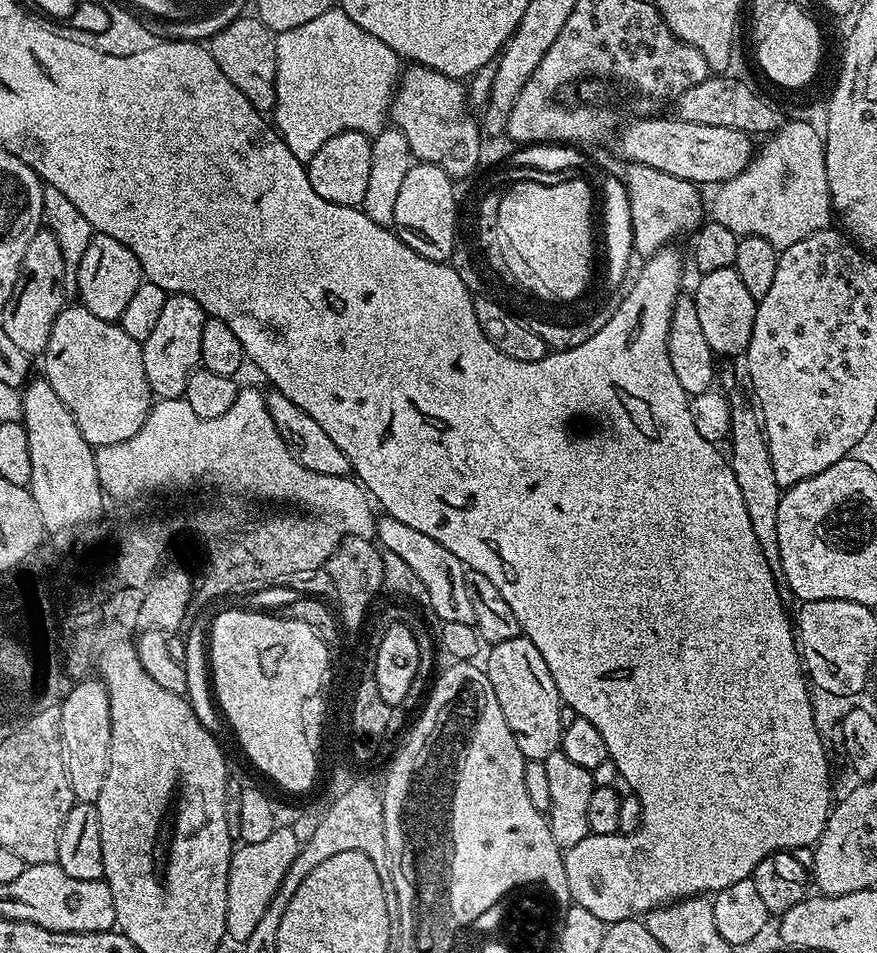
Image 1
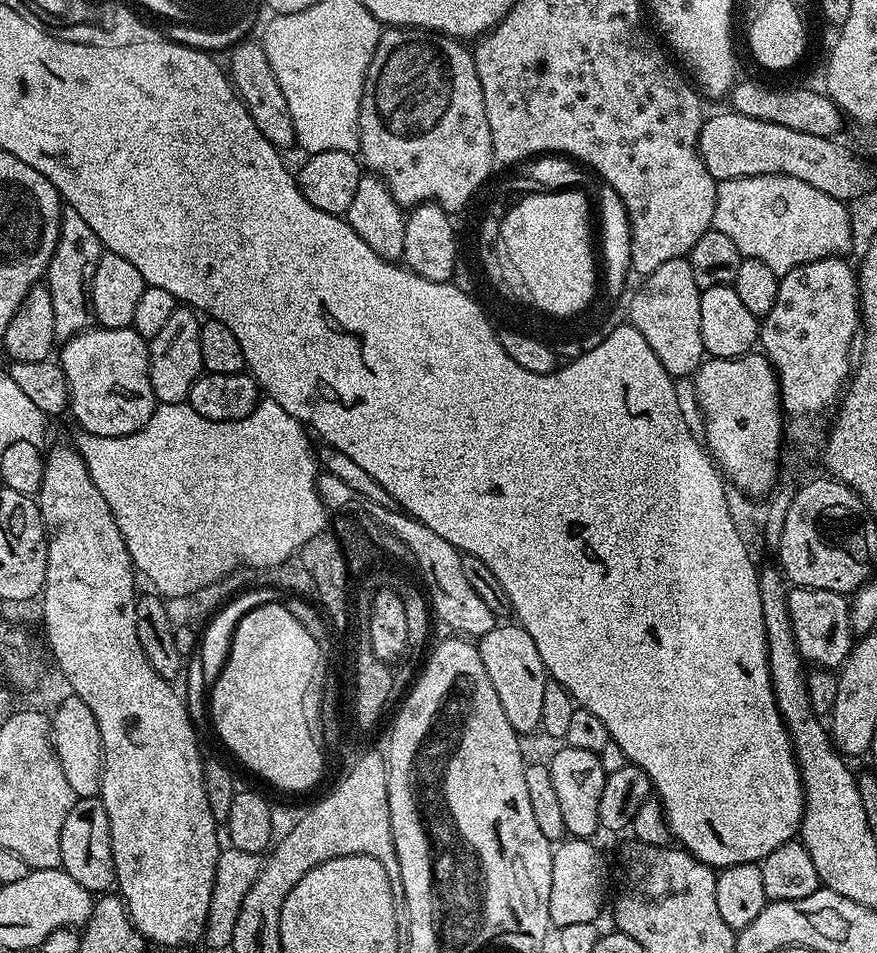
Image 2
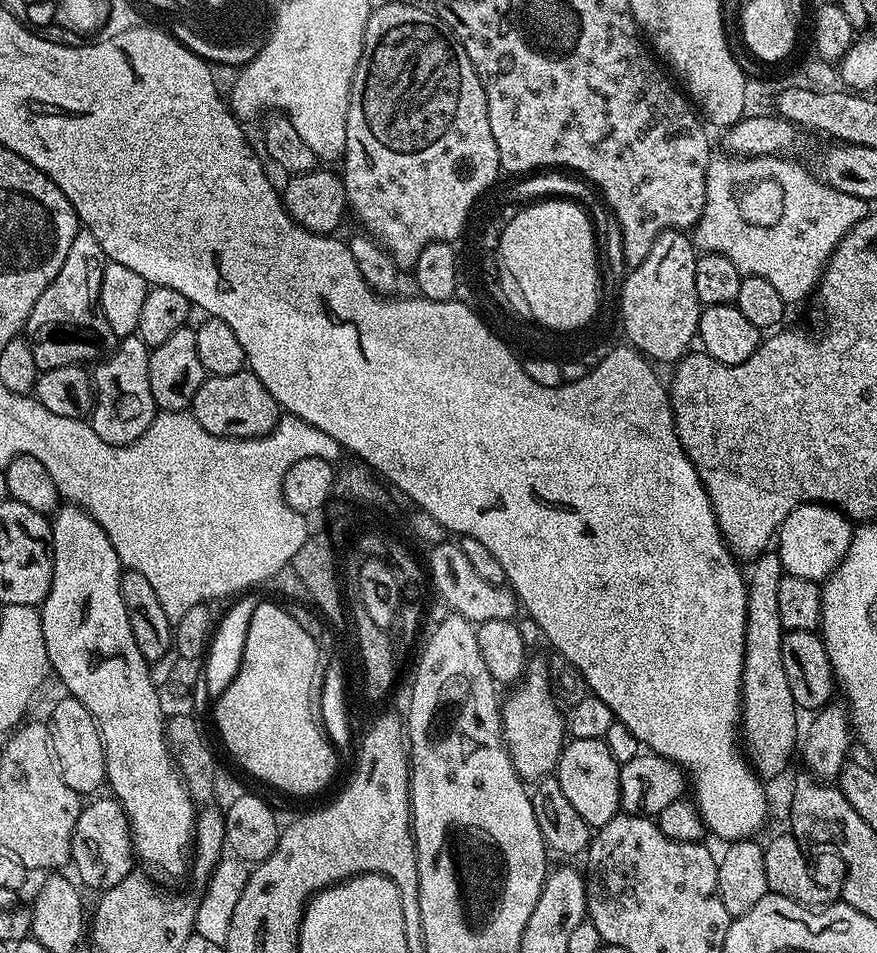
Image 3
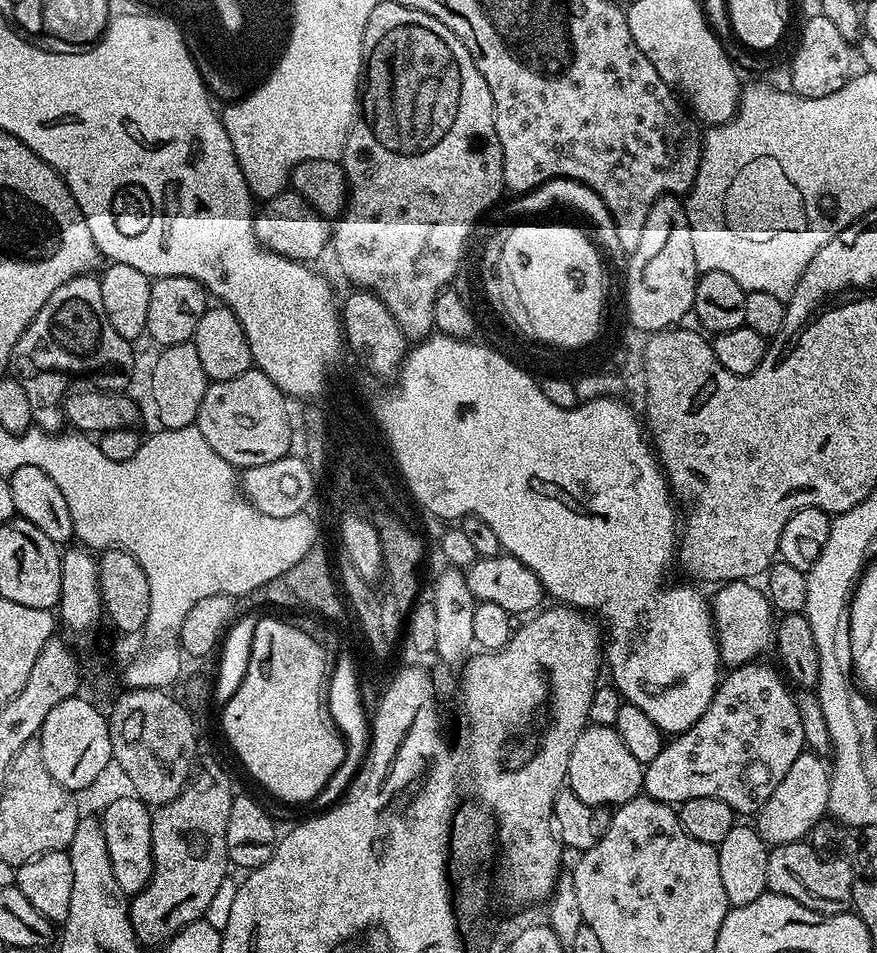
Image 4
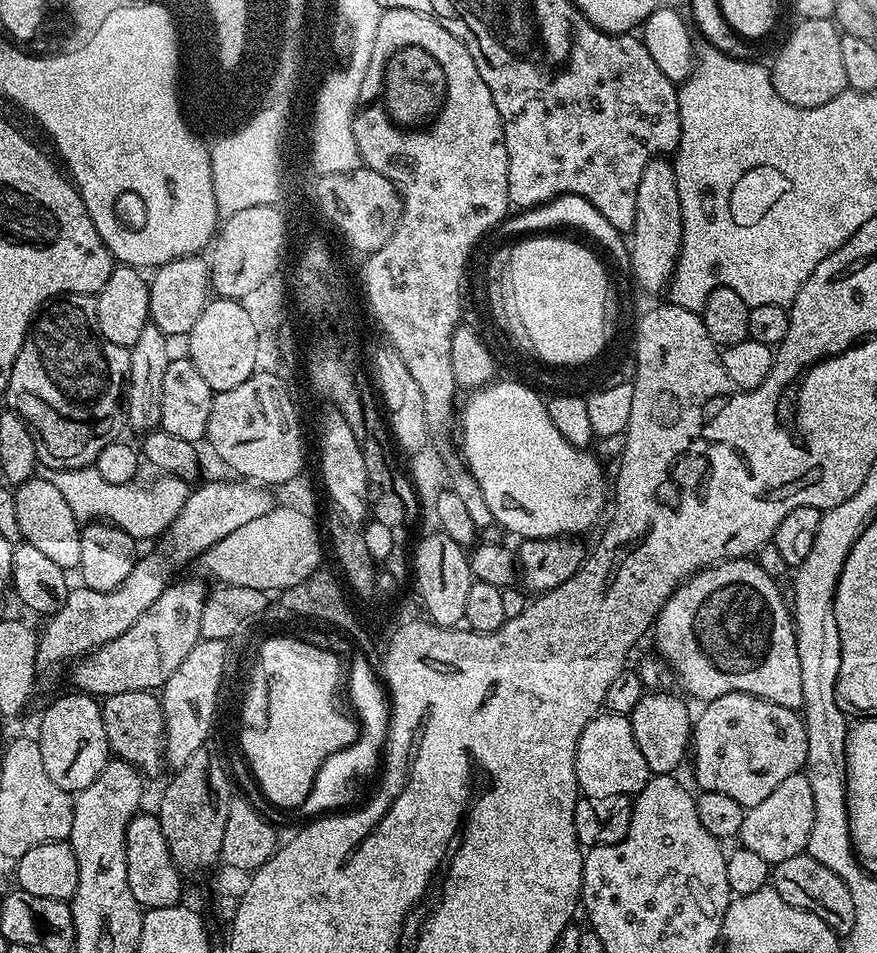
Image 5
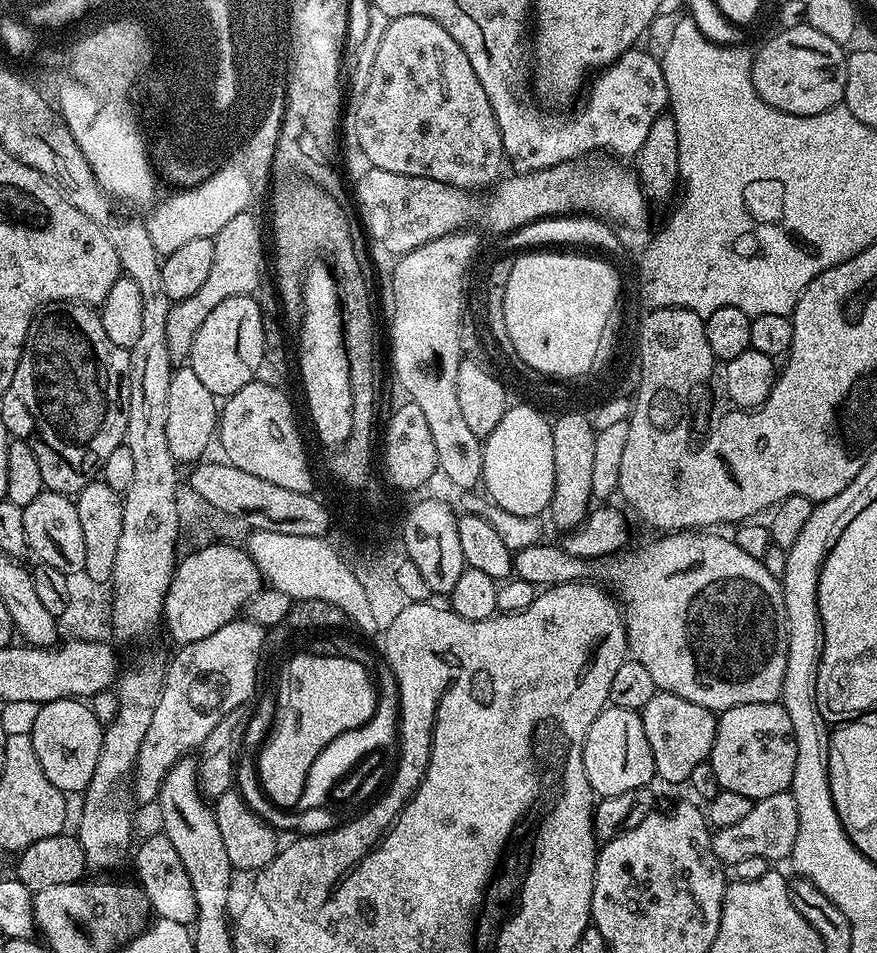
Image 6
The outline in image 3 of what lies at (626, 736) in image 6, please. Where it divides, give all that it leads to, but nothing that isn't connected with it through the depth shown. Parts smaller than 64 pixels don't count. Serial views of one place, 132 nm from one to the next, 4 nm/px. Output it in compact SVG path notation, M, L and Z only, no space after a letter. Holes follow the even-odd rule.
M569 739L560 752L554 773L558 786L562 786L562 794L566 794L570 806L574 806L574 810L578 810L578 814L594 830L610 823L621 811L620 766L603 740Z

